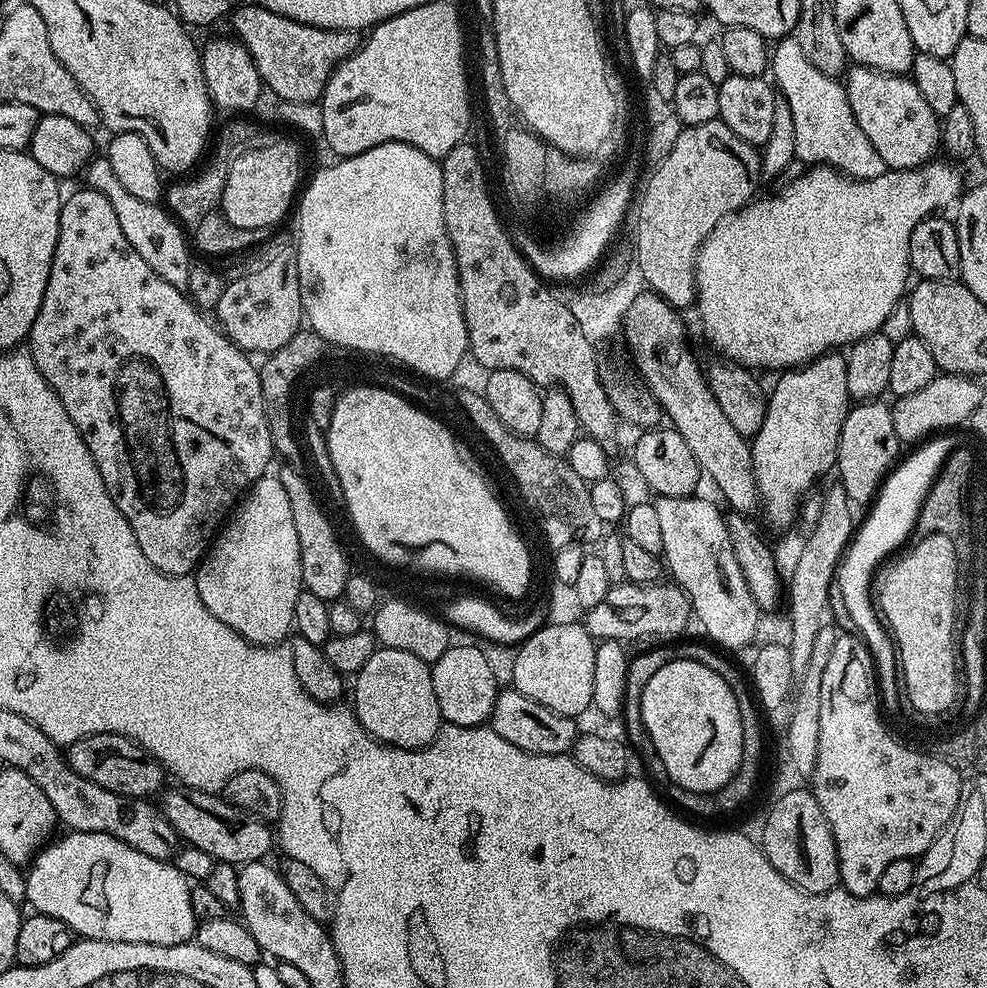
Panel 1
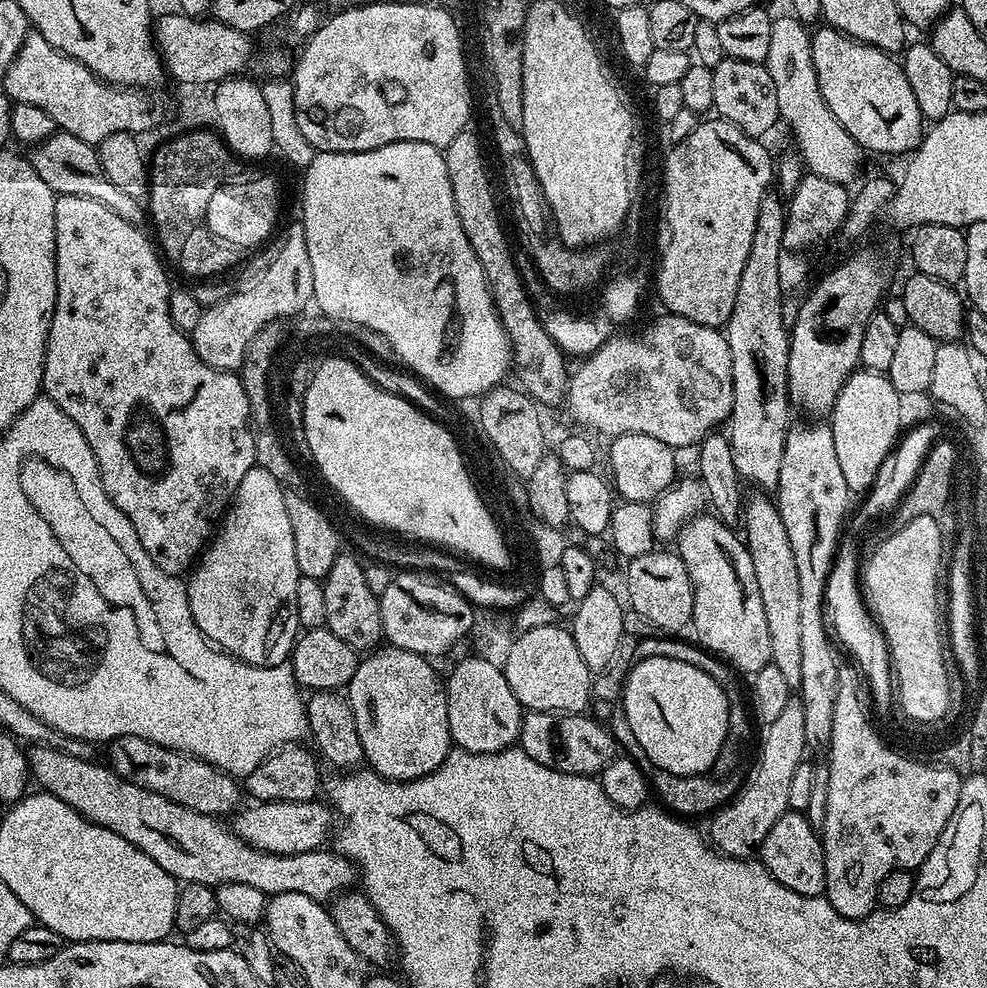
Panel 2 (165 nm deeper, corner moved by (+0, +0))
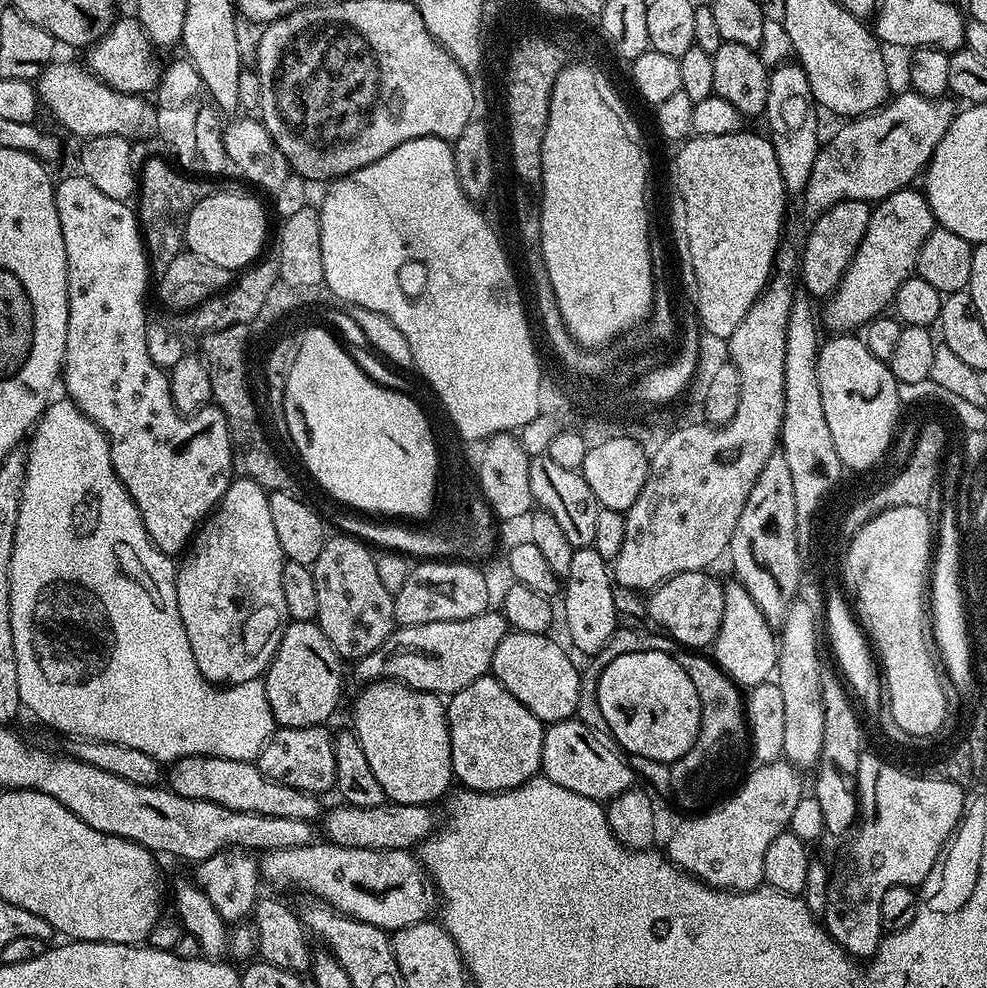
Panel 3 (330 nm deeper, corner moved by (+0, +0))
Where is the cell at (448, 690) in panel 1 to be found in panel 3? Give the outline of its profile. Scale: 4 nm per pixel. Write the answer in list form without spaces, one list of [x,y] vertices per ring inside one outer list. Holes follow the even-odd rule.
[[[487,674],[447,701],[452,775],[473,792],[508,792],[540,772],[545,725],[510,690]]]

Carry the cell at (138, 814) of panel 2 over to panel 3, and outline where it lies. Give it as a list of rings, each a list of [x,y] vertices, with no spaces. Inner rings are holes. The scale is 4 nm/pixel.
[[[313,842],[304,847],[270,850],[259,857],[259,872],[265,881],[280,888],[301,888],[309,892],[309,897],[328,904],[343,916],[353,916],[355,920],[370,922],[385,930],[395,930],[414,926],[429,919],[437,911],[438,893],[435,884],[428,879],[423,864],[411,851],[402,848],[339,848],[337,844]]]

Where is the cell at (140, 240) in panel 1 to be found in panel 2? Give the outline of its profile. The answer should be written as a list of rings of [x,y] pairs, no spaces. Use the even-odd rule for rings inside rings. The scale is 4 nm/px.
[[[57,130],[52,136],[46,137],[44,141],[35,145],[31,152],[30,163],[33,170],[38,174],[38,178],[42,178],[42,182],[46,182],[46,186],[52,188],[53,192],[61,196],[94,198],[94,202],[102,202],[102,206],[110,206],[110,210],[114,210],[114,214],[118,214],[118,218],[126,218],[134,225],[139,225],[141,223],[140,219],[145,219],[146,212],[141,201],[130,198],[130,194],[123,193],[118,186],[114,186],[114,182],[110,182],[110,178],[104,176],[99,151],[93,145],[82,142],[82,138],[74,138],[74,134]]]

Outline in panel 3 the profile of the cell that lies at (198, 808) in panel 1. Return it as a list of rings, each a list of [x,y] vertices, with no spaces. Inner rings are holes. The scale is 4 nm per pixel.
[[[343,802],[337,803],[337,808],[332,808],[323,817],[324,828],[328,831],[326,836],[327,843],[337,844],[339,848],[369,848],[370,850],[382,850],[383,848],[402,848],[405,850],[415,849],[424,843],[432,835],[437,827],[438,820],[431,812],[432,808],[427,804],[418,805],[400,805],[391,802],[379,804],[374,808],[363,808]]]

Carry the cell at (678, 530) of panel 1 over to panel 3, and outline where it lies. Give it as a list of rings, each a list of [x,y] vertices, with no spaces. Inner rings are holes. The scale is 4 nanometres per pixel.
[[[738,582],[724,584],[724,609],[722,626],[714,641],[714,659],[731,680],[741,686],[765,683],[776,671],[778,636],[773,625],[758,610],[758,602]]]

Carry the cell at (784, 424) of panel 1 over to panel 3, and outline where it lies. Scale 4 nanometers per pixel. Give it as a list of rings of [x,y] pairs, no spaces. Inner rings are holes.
[[[909,186],[900,188],[871,209],[869,225],[840,284],[827,297],[822,324],[832,334],[848,334],[863,329],[893,303],[898,286],[915,273],[918,250],[937,227],[923,191]]]

